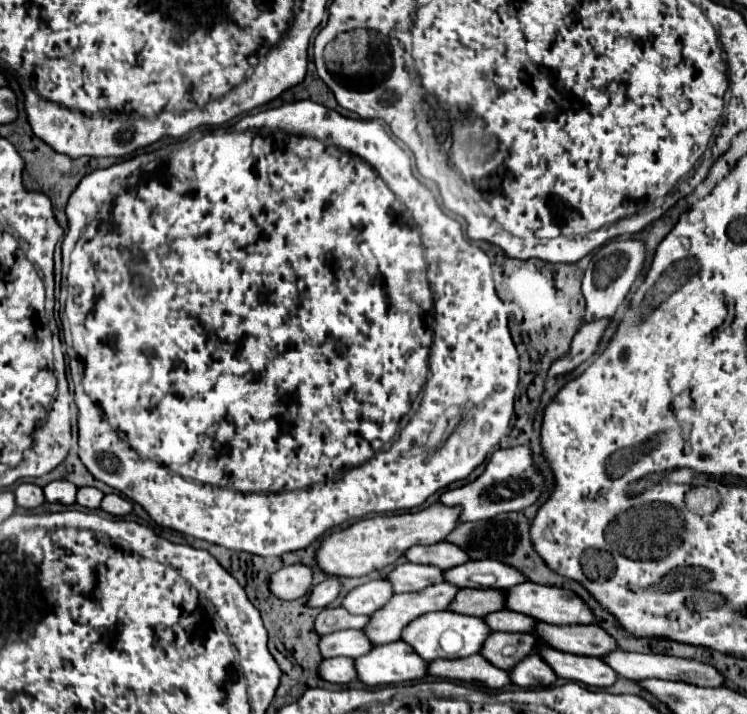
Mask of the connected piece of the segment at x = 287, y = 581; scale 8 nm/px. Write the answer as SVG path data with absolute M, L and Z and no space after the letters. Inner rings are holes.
M296 563L276 571L272 575L270 585L276 597L280 599L300 599L308 595L308 591L312 589L312 577L314 577L312 567Z

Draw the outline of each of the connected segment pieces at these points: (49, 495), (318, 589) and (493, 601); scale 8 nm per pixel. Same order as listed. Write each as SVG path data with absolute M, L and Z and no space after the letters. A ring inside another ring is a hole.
M60 479L60 481L52 481L44 487L44 495L46 495L46 501L50 503L62 503L62 505L72 505L76 503L76 491L78 487L66 479Z
M328 577L326 581L322 581L320 585L316 585L312 589L310 605L312 607L326 607L326 605L330 605L340 595L340 589L342 589L342 581L338 577Z
M460 589L456 601L448 607L464 615L484 615L506 607L506 593L500 589Z

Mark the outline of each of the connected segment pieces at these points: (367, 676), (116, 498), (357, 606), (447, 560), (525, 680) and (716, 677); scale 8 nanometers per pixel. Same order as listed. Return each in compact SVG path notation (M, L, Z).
M406 641L376 645L370 653L356 659L358 679L370 687L396 685L428 675L428 661L416 655Z
M106 495L106 497L102 499L102 509L104 509L106 513L110 513L110 515L124 517L124 515L128 515L128 513L132 511L132 505L130 505L130 501L126 501L126 499L120 497L120 495Z
M378 579L378 581L370 581L366 585L352 589L344 597L342 607L346 607L350 613L372 615L374 611L382 609L390 601L392 595L394 595L392 583L388 579Z
M442 541L436 545L422 545L422 547L412 547L406 551L406 559L412 563L422 563L422 565L438 565L440 569L452 569L454 565L466 563L470 557L464 549L460 549L454 543Z
M532 653L532 657L526 657L514 671L510 671L512 683L520 687L550 687L558 677L550 669L548 663L538 653Z
M616 649L616 653L610 653L604 657L604 661L620 675L628 677L634 681L642 679L668 679L668 681L684 681L700 687L722 687L726 683L724 675L708 663L696 661L696 659L686 659L686 657L672 657L672 655L660 655L660 653L628 653L622 649Z

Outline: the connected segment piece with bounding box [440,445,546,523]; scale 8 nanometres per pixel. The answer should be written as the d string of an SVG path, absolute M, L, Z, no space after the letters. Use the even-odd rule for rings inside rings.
M520 445L520 447L494 451L486 463L486 471L478 479L474 479L472 483L466 483L464 487L442 493L440 501L450 507L462 505L462 523L464 523L464 521L496 517L508 511L522 511L534 505L544 493L544 489L546 489L546 483L532 459L532 449L528 445Z

